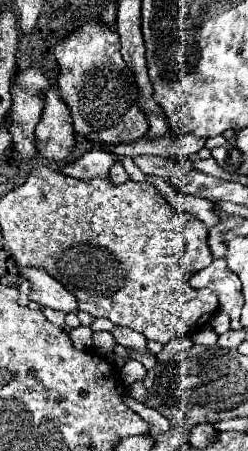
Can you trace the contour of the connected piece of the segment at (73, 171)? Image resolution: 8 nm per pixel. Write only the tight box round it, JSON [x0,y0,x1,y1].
[61,147,119,181]

